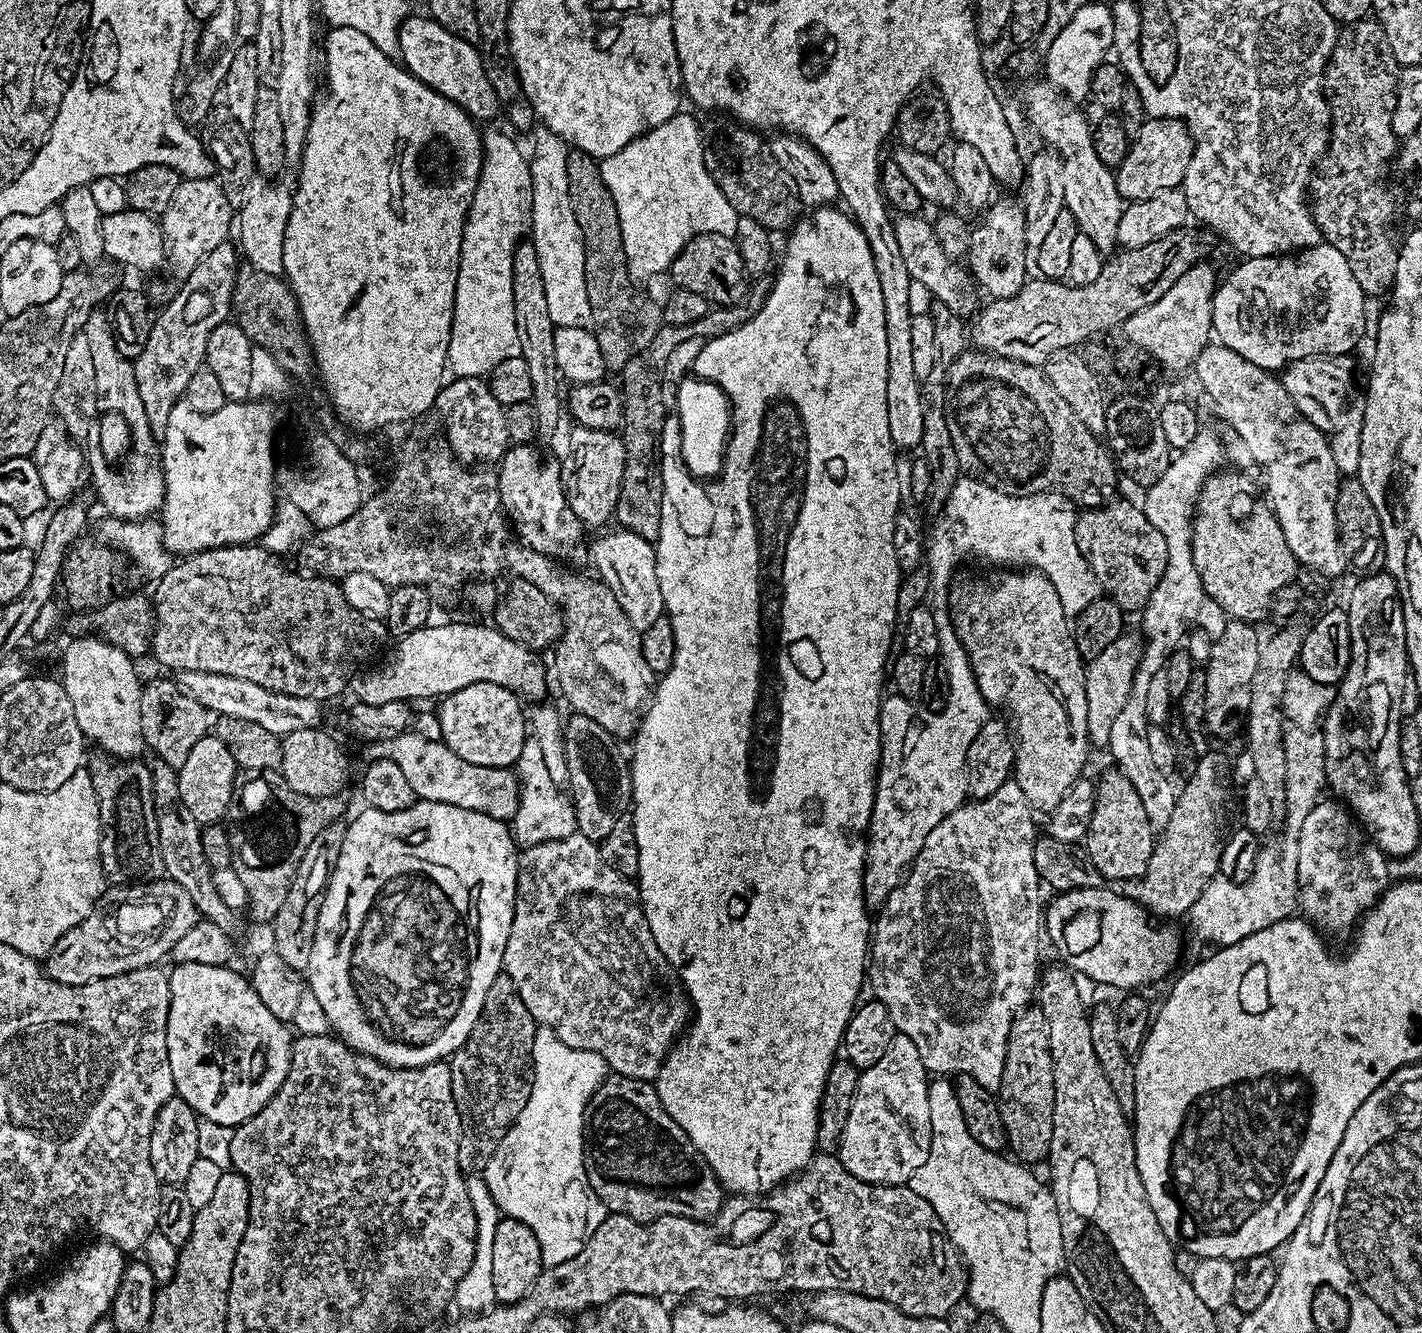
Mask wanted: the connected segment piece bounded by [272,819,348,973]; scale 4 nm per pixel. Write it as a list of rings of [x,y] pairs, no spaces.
[[[338,819],[323,828],[315,836],[314,842],[306,846],[306,854],[302,854],[302,862],[298,862],[298,870],[290,882],[290,890],[282,901],[278,914],[272,920],[275,952],[286,962],[286,966],[298,973],[303,973],[307,969],[310,954],[314,951],[314,930],[318,930],[318,914],[324,901],[324,892],[328,888],[332,866],[342,850],[347,829],[348,824],[343,819]]]

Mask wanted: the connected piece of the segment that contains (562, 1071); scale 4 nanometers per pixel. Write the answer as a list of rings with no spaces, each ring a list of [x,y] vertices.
[[[537,1027],[532,1043],[532,1089],[528,1101],[482,1173],[499,1211],[534,1230],[545,1268],[558,1266],[558,1262],[570,1262],[570,1258],[574,1258],[574,1254],[586,1246],[590,1234],[594,1234],[594,1230],[598,1230],[598,1226],[602,1226],[610,1214],[598,1194],[594,1194],[584,1169],[584,1118],[588,1111],[588,1099],[596,1093],[609,1072],[608,1064],[597,1052],[566,1046],[566,1042],[562,1042],[562,1038],[555,1036],[550,1029]]]

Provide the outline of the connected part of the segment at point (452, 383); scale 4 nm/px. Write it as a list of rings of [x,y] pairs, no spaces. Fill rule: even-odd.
[[[479,376],[452,378],[441,388],[434,405],[435,415],[440,415],[444,427],[446,447],[465,466],[488,466],[503,457],[510,441],[504,425],[505,405],[494,398],[487,379]]]

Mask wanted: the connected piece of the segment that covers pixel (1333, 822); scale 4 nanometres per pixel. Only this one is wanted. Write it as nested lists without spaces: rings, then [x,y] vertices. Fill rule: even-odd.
[[[1321,799],[1314,810],[1306,814],[1306,822],[1302,822],[1294,836],[1298,908],[1303,919],[1325,937],[1351,937],[1364,913],[1369,912],[1389,888],[1390,860],[1357,823],[1353,813],[1343,803],[1332,800]]]

